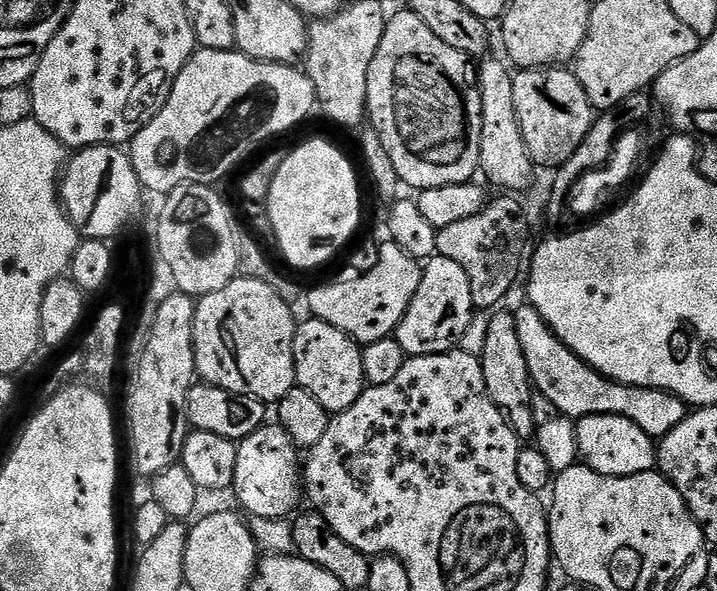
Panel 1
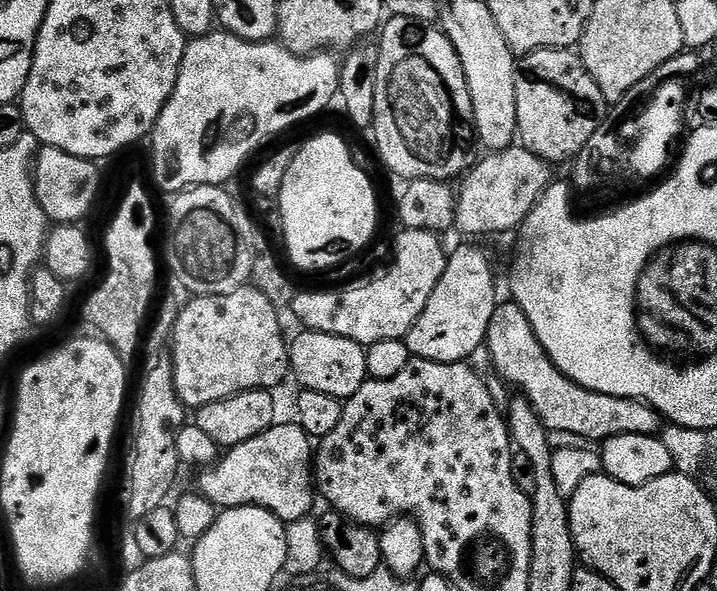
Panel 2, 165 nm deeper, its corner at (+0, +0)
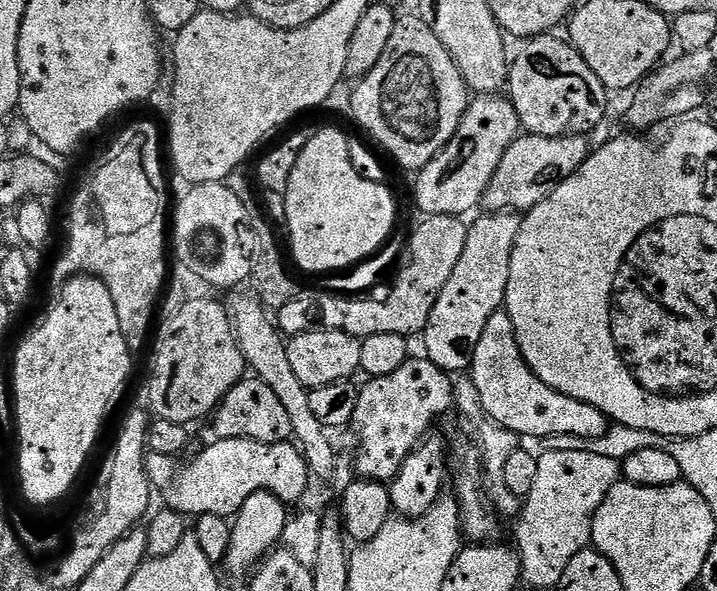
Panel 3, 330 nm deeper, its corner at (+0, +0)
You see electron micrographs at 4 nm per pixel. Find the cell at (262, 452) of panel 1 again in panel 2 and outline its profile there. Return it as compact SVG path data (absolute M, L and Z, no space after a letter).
M278 422L249 442L229 449L212 467L203 469L199 493L219 509L262 507L285 524L309 517L316 499L312 463L314 444L299 424Z

